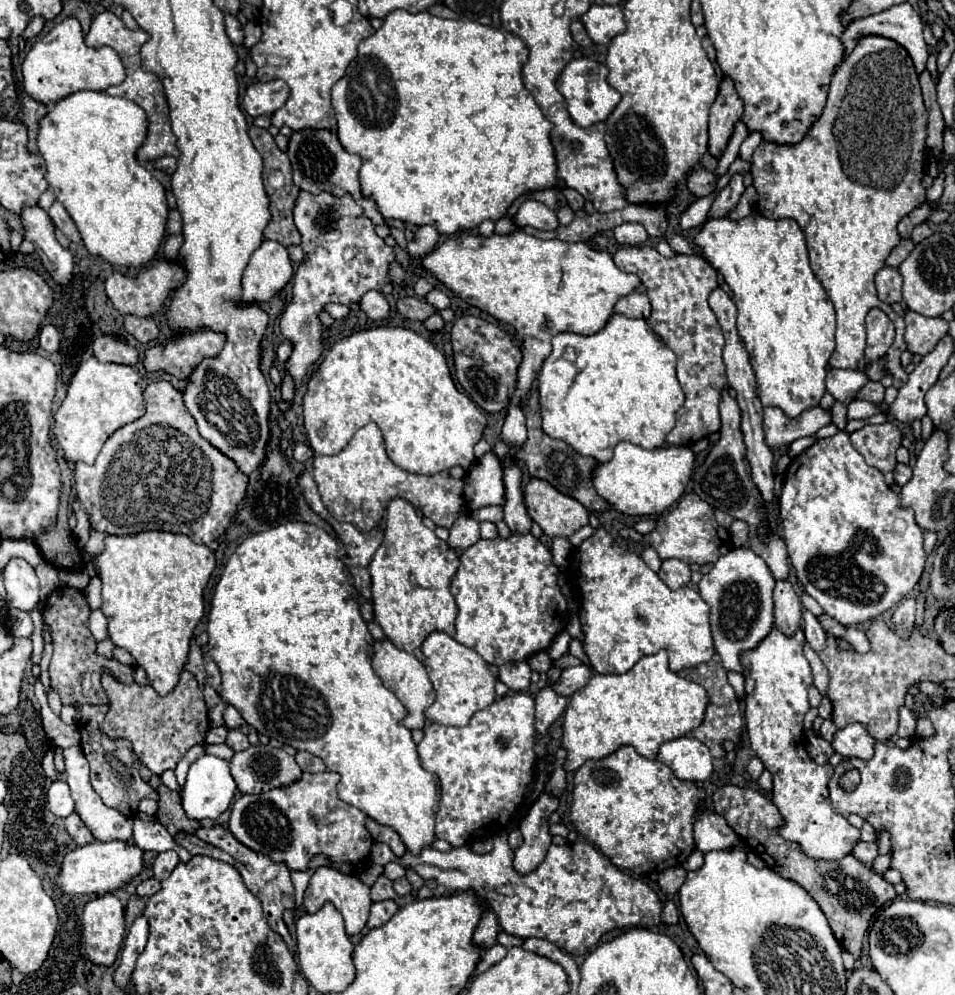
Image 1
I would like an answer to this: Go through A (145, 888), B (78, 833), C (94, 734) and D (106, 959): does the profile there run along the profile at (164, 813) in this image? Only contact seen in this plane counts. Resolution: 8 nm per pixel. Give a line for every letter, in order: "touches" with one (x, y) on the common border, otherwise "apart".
A: apart
B: apart
C: touches (147, 783)
D: apart

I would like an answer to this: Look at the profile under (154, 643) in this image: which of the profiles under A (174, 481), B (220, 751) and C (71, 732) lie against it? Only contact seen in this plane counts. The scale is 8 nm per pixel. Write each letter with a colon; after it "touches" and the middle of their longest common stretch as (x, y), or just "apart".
A: touches (160, 531)
B: apart
C: apart

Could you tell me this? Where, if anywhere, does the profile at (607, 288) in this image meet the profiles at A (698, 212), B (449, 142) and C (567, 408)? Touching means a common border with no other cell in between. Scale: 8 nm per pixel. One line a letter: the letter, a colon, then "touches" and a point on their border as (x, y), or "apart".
A: apart
B: touches (457, 232)
C: touches (574, 333)

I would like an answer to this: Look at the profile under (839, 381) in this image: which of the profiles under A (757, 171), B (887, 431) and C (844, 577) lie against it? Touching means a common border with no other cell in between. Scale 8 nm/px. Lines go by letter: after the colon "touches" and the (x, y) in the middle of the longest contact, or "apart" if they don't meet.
A: touches (852, 369)
B: apart
C: touches (842, 401)

